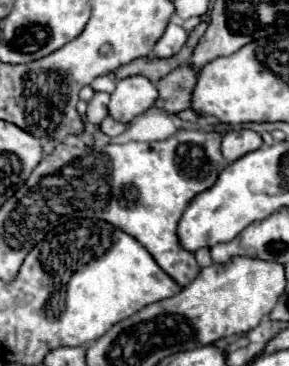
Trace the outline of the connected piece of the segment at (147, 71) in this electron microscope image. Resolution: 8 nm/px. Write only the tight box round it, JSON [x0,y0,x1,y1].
[116,22,206,84]

